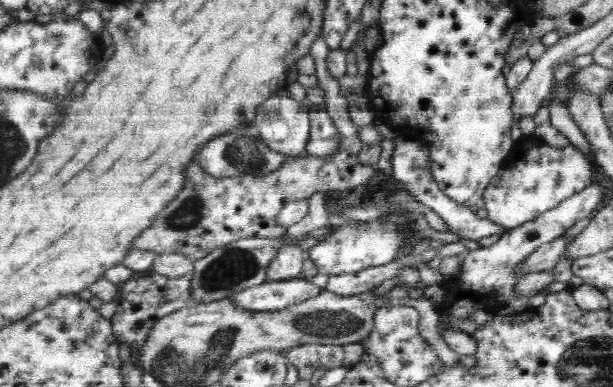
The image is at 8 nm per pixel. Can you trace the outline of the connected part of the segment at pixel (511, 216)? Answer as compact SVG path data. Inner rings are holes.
M534 136L517 140L504 160L499 174L484 191L487 219L511 230L539 218L543 212L550 211L563 200L576 196L578 192L584 192L584 188L590 188L594 184L592 166L586 155L572 144L558 149Z

